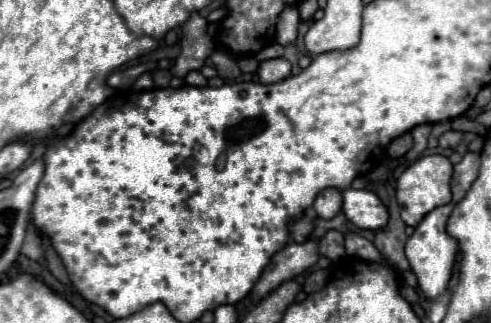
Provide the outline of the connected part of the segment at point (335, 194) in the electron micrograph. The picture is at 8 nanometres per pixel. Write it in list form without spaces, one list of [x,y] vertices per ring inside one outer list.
[[[339,189],[321,191],[313,203],[313,209],[321,219],[335,217],[341,211],[341,191]]]

